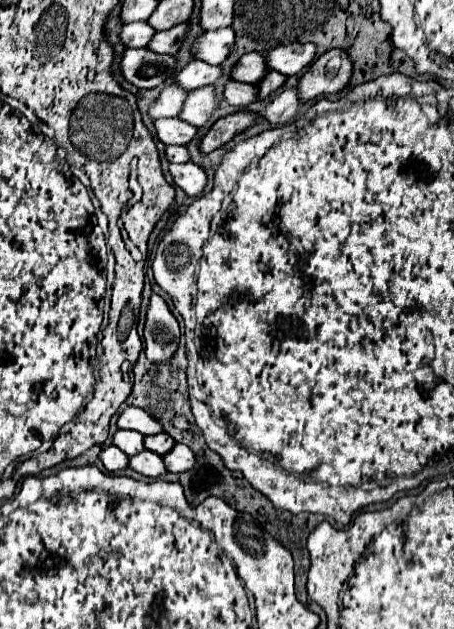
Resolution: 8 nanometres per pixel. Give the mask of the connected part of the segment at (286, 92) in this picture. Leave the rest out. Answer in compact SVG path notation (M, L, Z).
M293 87L283 89L277 97L273 97L269 101L265 111L261 111L261 117L263 117L263 121L267 121L271 125L283 125L283 123L289 123L291 119L295 119L299 107L301 107L301 103L297 103L297 93L293 93Z

